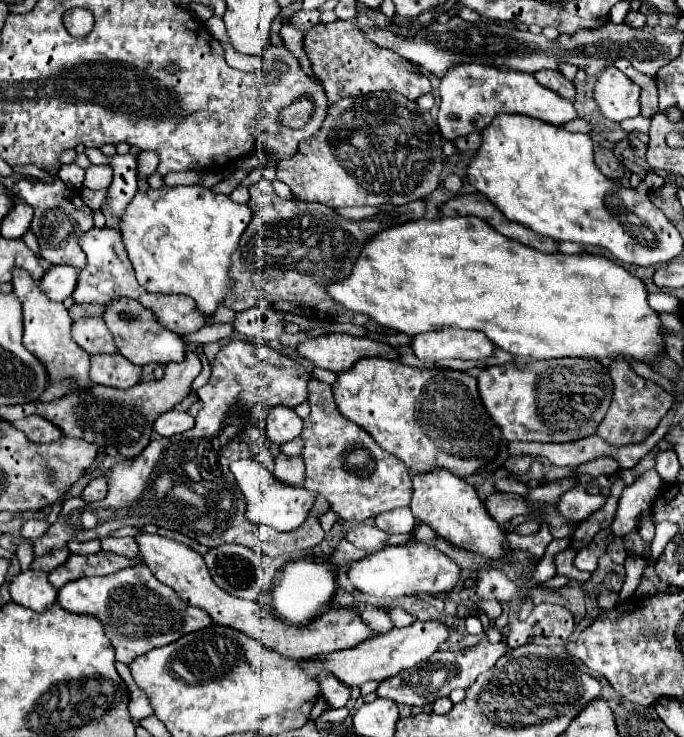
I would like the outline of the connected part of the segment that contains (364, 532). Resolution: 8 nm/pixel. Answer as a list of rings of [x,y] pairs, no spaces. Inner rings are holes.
[[[359,523],[359,525],[353,525],[347,533],[347,541],[351,541],[355,547],[367,551],[367,553],[375,553],[379,549],[385,547],[385,541],[387,541],[387,533],[377,529],[377,527],[369,527],[365,523]]]

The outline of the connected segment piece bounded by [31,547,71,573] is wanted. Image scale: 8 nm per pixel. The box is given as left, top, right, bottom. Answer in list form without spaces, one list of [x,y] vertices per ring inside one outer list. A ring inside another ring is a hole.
[[[63,547],[63,549],[57,549],[57,551],[49,551],[49,555],[43,555],[43,557],[37,557],[33,559],[31,567],[33,569],[41,569],[41,571],[47,571],[51,573],[53,569],[57,569],[59,565],[63,565],[67,559],[69,559],[69,549]]]

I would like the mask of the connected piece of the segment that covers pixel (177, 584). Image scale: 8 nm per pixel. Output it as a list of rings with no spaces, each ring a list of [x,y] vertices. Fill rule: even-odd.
[[[141,533],[135,539],[139,545],[139,555],[141,555],[143,563],[153,571],[153,575],[161,583],[169,585],[185,603],[207,611],[209,617],[213,619],[213,623],[227,625],[227,627],[233,627],[245,635],[251,635],[261,645],[265,645],[269,649],[277,649],[277,653],[281,653],[285,657],[301,661],[301,659],[315,657],[321,653],[355,647],[357,643],[365,641],[365,637],[373,635],[373,631],[349,609],[329,609],[323,615],[315,617],[307,625],[289,625],[281,619],[275,619],[275,615],[269,607],[263,607],[255,601],[243,601],[243,599],[229,595],[227,591],[221,591],[213,583],[203,557],[197,551],[189,549],[187,545],[167,539],[167,537],[161,537],[161,535],[147,535],[147,533]]]

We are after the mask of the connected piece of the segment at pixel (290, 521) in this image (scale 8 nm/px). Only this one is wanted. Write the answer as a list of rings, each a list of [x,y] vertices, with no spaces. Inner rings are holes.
[[[241,459],[233,461],[229,465],[231,473],[237,479],[237,485],[245,497],[247,503],[247,519],[257,525],[267,525],[277,531],[293,531],[297,529],[309,515],[309,507],[315,501],[313,491],[305,489],[293,489],[293,487],[283,487],[283,483],[277,483],[277,479],[255,459]]]

